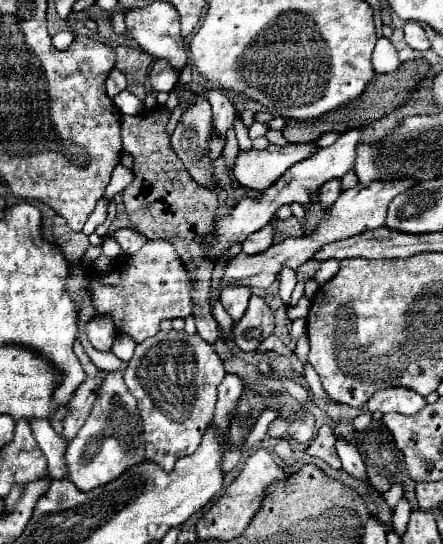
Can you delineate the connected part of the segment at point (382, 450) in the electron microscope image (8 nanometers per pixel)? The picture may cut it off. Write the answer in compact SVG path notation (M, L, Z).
M373 421L365 431L359 431L355 443L359 445L359 453L367 465L369 483L375 487L375 491L383 495L393 483L399 483L405 491L403 497L411 503L411 511L417 511L415 483L407 475L405 457L381 421Z

